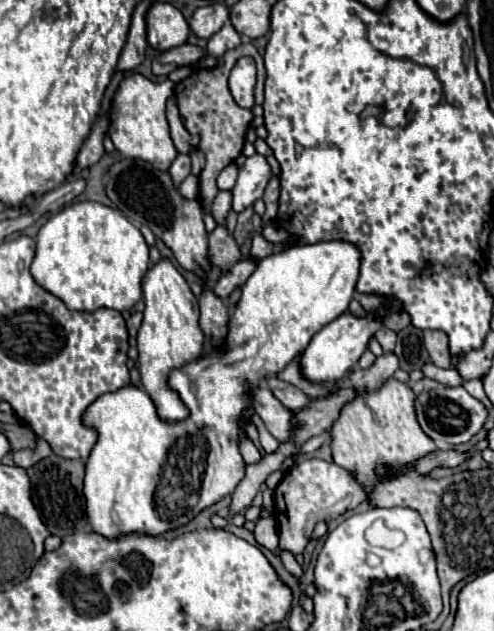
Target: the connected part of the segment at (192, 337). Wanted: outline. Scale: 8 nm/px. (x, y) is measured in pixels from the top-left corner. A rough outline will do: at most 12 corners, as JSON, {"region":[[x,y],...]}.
{"region":[[169,258],[141,282],[141,384],[159,416],[187,408],[167,392],[173,368],[203,352],[199,304]]}

